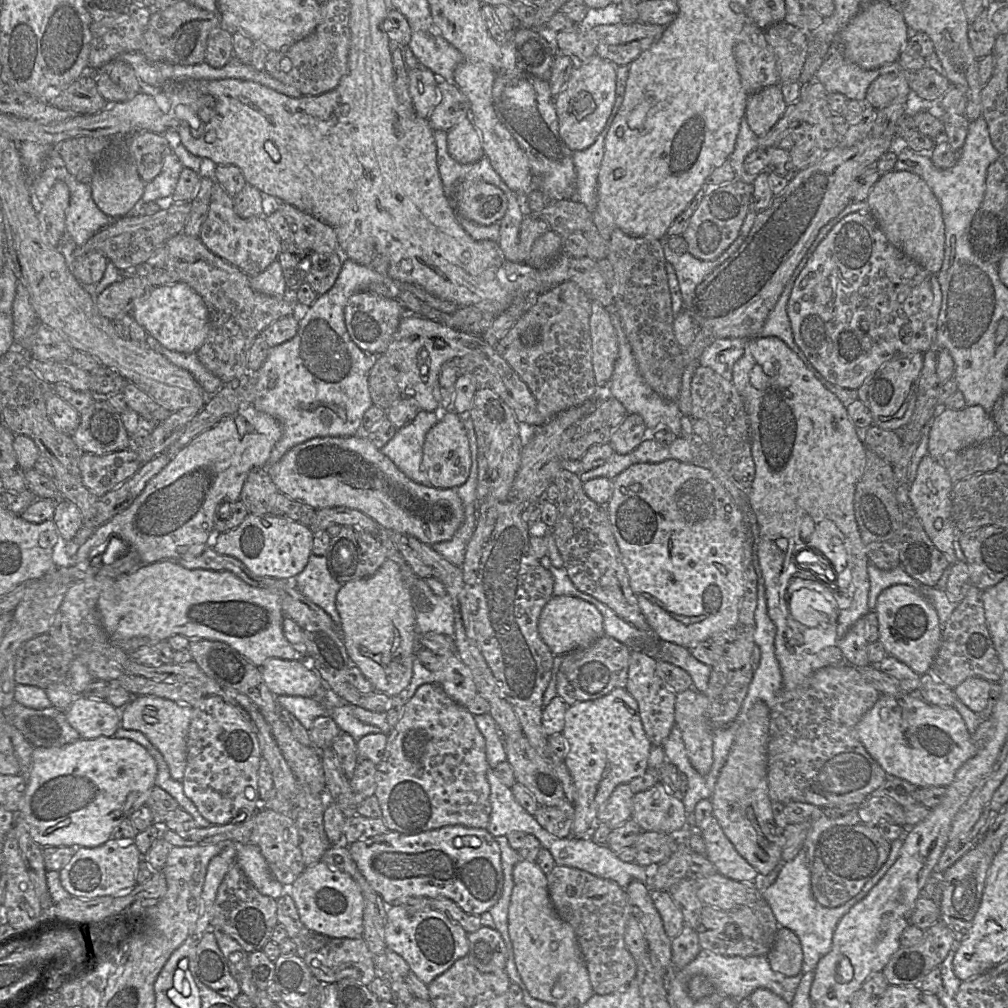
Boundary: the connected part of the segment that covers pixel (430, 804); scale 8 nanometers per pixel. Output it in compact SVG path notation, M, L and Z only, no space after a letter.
M439 683L421 685L406 701L399 722L388 734L384 757L377 765L375 795L389 830L407 835L451 825L487 829L490 815L489 764L486 742L472 713L455 702Z

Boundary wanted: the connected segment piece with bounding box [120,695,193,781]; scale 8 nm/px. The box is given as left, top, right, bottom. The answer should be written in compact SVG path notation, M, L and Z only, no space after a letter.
M154 695L134 696L120 710L121 727L142 732L161 753L173 779L181 781L187 766L187 738L192 719L192 707Z

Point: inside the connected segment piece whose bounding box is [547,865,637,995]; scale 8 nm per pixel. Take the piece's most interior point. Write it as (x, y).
(597, 909)

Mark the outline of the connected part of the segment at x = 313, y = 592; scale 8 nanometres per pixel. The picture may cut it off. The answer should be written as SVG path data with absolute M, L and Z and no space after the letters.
M312 553L303 571L294 578L294 585L302 595L326 611L340 631L336 595L342 584L329 573L325 555Z

